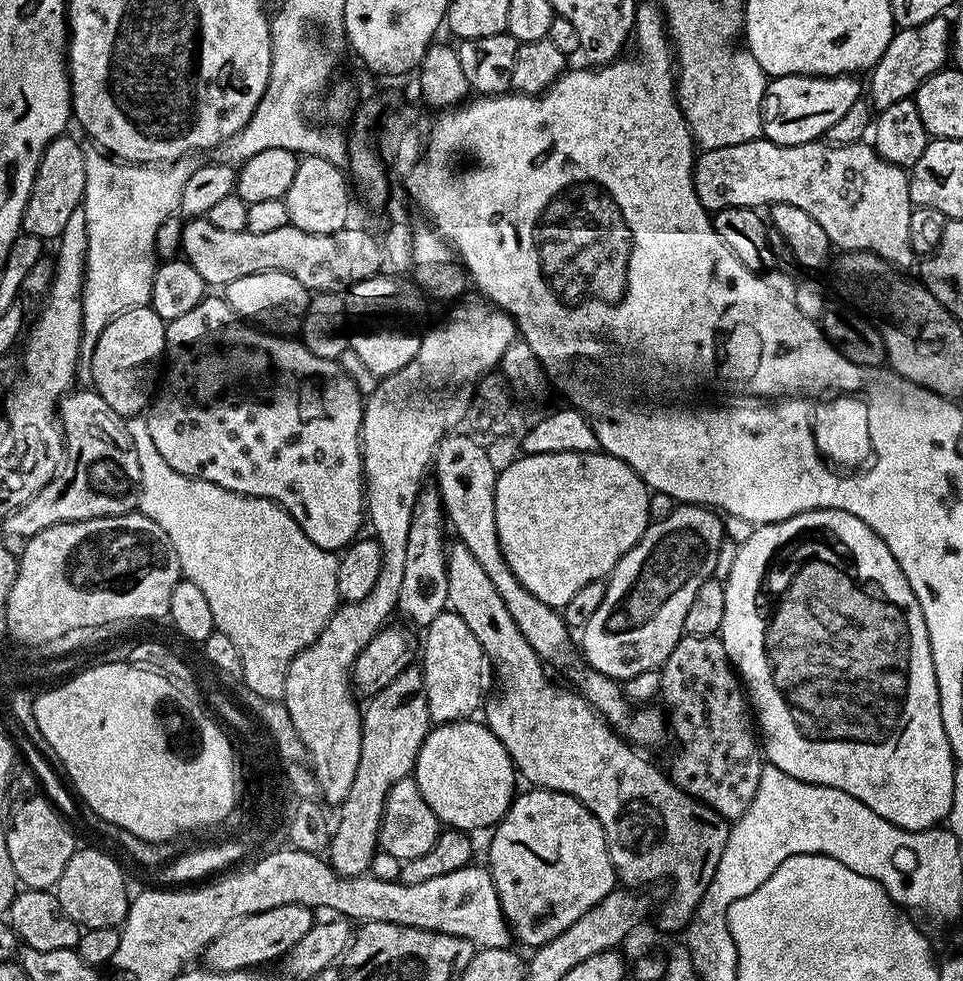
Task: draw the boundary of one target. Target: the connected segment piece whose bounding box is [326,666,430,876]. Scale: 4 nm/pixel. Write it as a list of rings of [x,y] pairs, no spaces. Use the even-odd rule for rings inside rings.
[[[416,666],[402,670],[402,674],[398,674],[398,678],[390,682],[390,686],[386,686],[386,690],[371,697],[363,705],[360,721],[362,722],[362,758],[358,758],[358,774],[354,774],[350,794],[346,794],[344,801],[338,805],[340,817],[337,818],[336,824],[334,820],[334,831],[331,833],[326,849],[327,859],[340,876],[363,876],[371,869],[372,859],[376,857],[380,843],[380,827],[386,798],[394,782],[413,775],[418,750],[430,731],[423,671]]]

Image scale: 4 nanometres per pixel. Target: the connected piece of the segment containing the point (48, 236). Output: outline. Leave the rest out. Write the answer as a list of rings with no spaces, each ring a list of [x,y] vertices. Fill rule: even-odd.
[[[71,134],[54,138],[50,146],[46,146],[36,171],[34,186],[30,190],[30,198],[26,202],[23,231],[34,234],[45,242],[52,242],[60,237],[70,214],[74,214],[74,210],[81,208],[84,203],[86,190],[84,150],[85,145],[79,144]]]

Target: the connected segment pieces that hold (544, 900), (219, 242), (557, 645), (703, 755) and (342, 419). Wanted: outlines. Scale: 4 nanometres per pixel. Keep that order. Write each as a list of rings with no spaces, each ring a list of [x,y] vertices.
[[[533,787],[528,791],[532,792],[521,791],[513,799],[512,805],[508,807],[508,813],[500,819],[499,824],[495,825],[494,831],[491,833],[491,835],[493,834],[492,841],[488,844],[486,867],[492,873],[492,881],[504,911],[504,919],[508,921],[513,937],[517,941],[521,940],[528,950],[535,950],[541,948],[546,942],[550,942],[550,938],[558,938],[558,934],[562,934],[562,930],[566,930],[566,926],[574,926],[574,922],[578,922],[578,918],[582,918],[582,914],[586,914],[586,910],[590,910],[590,906],[598,906],[598,902],[602,902],[602,898],[606,898],[606,894],[610,894],[617,887],[618,881],[614,866],[610,862],[608,839],[598,818],[594,818],[594,814],[590,814],[590,810],[586,810],[586,806],[582,806],[572,796],[561,792],[550,792],[547,788]]]
[[[206,218],[192,220],[184,228],[183,259],[188,260],[202,274],[202,278],[209,286],[223,286],[238,278],[247,278],[249,274],[266,274],[267,272],[281,272],[290,274],[290,278],[298,278],[302,286],[308,288],[309,293],[338,292],[347,293],[355,284],[366,278],[377,275],[382,268],[382,244],[368,232],[360,228],[349,226],[338,230],[334,234],[306,234],[306,230],[298,230],[292,224],[282,226],[282,230],[273,230],[266,234],[254,234],[250,231],[235,232],[234,230],[218,230]]]
[[[463,432],[449,433],[440,440],[439,446],[436,448],[434,457],[434,476],[436,472],[436,488],[440,493],[445,508],[445,517],[456,532],[455,539],[466,546],[466,550],[470,550],[470,554],[474,554],[474,558],[482,565],[482,570],[486,570],[486,575],[490,577],[490,582],[494,582],[494,586],[498,590],[498,594],[502,597],[502,602],[506,602],[506,610],[510,610],[510,618],[514,618],[514,626],[518,626],[518,630],[522,630],[522,638],[526,638],[526,642],[530,642],[530,646],[534,650],[534,654],[544,661],[545,665],[561,668],[568,675],[567,683],[571,685],[575,691],[583,696],[596,712],[614,729],[627,743],[633,746],[639,746],[641,749],[652,748],[655,744],[660,744],[664,740],[664,724],[666,728],[666,716],[663,711],[660,712],[656,706],[636,706],[634,707],[631,700],[624,697],[624,689],[615,680],[611,680],[606,674],[602,674],[598,670],[594,670],[584,661],[583,655],[578,651],[577,645],[574,643],[573,633],[564,622],[563,615],[557,609],[546,606],[546,602],[542,602],[538,598],[534,598],[534,594],[530,594],[530,590],[526,590],[526,586],[522,586],[522,582],[518,582],[518,578],[514,574],[514,570],[510,570],[510,566],[504,557],[504,551],[500,545],[497,530],[496,516],[496,478],[498,470],[493,466],[491,458],[488,456],[489,451],[475,442],[474,438]]]
[[[719,635],[684,636],[664,660],[659,673],[659,695],[662,700],[664,696],[665,702],[668,703],[666,712],[670,717],[671,727],[672,724],[676,727],[676,736],[680,739],[672,761],[666,764],[670,779],[686,794],[722,814],[725,820],[735,822],[742,814],[746,814],[750,802],[754,800],[754,790],[758,790],[762,748],[758,743],[750,701],[736,669],[728,661],[723,642]]]
[[[220,294],[205,296],[194,310],[182,314],[182,318],[167,321],[164,330],[164,355],[166,367],[162,372],[162,383],[146,412],[150,426],[150,438],[154,438],[154,446],[166,463],[174,466],[178,474],[193,476],[196,480],[205,480],[214,486],[222,486],[231,492],[243,496],[261,496],[263,500],[272,500],[285,508],[298,522],[298,526],[314,542],[314,546],[325,548],[327,552],[343,550],[361,535],[360,527],[366,524],[366,481],[364,479],[364,461],[360,455],[360,423],[364,413],[365,397],[359,392],[358,386],[350,379],[346,370],[334,360],[318,358],[318,354],[310,354],[303,342],[296,338],[285,338],[249,326],[227,300]]]

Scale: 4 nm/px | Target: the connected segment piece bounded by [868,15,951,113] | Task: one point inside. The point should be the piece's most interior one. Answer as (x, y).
(915, 53)

